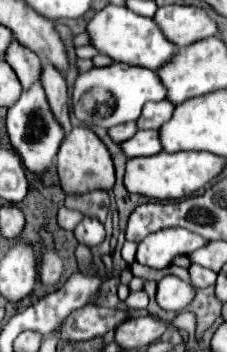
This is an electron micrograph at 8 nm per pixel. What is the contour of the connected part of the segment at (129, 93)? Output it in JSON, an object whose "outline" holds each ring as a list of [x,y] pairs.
{"outline":[[[113,62],[111,66],[105,66],[105,68],[91,68],[91,70],[79,74],[75,78],[73,94],[71,94],[71,104],[73,104],[73,110],[75,110],[77,116],[81,114],[81,96],[87,90],[95,88],[95,86],[109,88],[113,92],[113,98],[115,98],[115,110],[113,110],[113,114],[107,116],[107,118],[97,118],[95,120],[95,122],[99,122],[105,128],[111,128],[111,126],[117,126],[117,124],[125,124],[125,122],[131,122],[131,120],[137,120],[145,102],[151,102],[151,100],[157,102],[157,100],[163,100],[165,98],[165,88],[163,88],[159,76],[153,70],[141,68],[141,66],[129,66],[129,64]]]}

